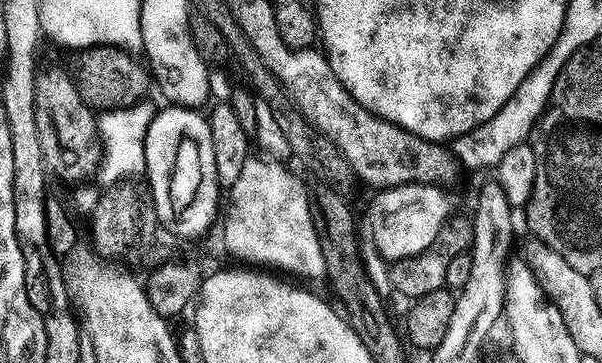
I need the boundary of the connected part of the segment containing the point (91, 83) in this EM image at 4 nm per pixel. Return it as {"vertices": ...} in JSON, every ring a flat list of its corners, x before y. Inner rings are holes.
{"vertices":[[96,47,85,51,73,53,68,62,67,73,72,77,76,92,80,98,92,111,97,114,108,113,113,110,134,106,141,100,148,99,157,106,166,102,163,81,159,81,152,76,136,59,132,58,129,51,119,47]]}

